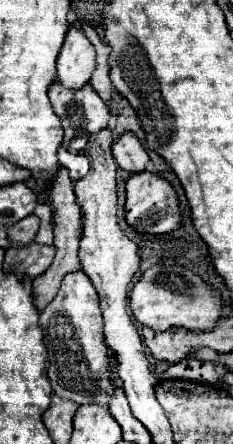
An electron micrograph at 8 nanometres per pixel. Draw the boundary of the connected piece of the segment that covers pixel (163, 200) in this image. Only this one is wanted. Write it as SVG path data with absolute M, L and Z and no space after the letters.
M141 172L141 174L131 174L127 180L127 202L125 202L125 218L127 222L147 234L165 234L175 230L181 224L181 214L179 214L179 194L175 192L173 184L165 180L163 176L155 172Z

